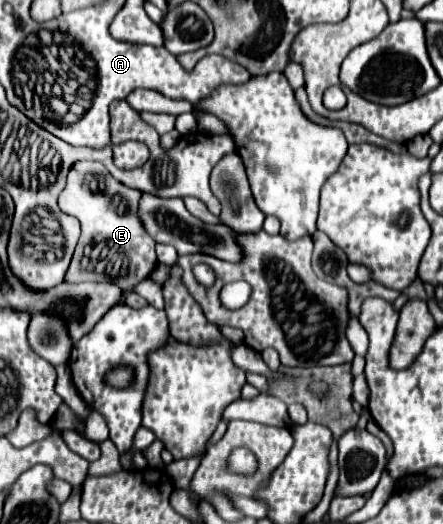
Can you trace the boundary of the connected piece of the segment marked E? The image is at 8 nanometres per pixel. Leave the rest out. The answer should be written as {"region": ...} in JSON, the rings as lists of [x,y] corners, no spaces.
{"region":[[[79,161],[71,167],[67,187],[59,195],[61,211],[81,221],[81,239],[67,271],[67,281],[115,281],[127,293],[127,305],[137,309],[145,307],[147,301],[133,293],[133,289],[157,265],[155,239],[139,223],[139,197],[141,191],[125,187],[105,173],[99,163],[91,161]]]}

